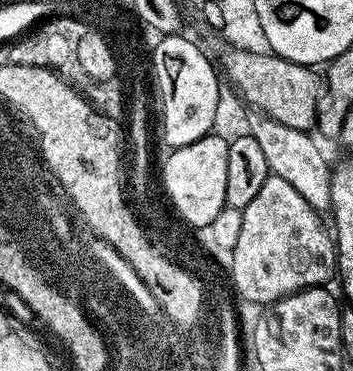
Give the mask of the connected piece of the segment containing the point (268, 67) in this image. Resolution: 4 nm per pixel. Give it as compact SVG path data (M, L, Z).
M203 28L197 36L199 50L209 61L218 64L224 79L246 105L281 125L306 132L314 131L315 117L318 114L320 117L321 99L325 94L325 82L318 69L302 66L300 62L291 62L279 55L261 56L231 46L224 47L218 40L218 33L210 28Z

